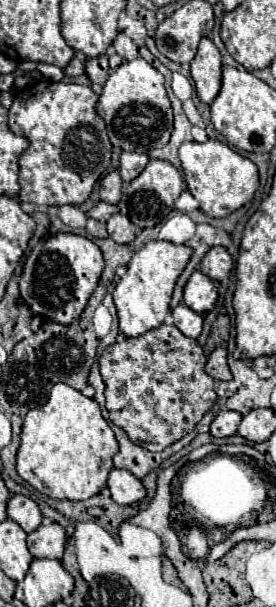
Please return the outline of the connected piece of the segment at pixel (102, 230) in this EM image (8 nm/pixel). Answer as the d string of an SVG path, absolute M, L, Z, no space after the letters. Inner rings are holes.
M88 219L86 231L88 231L92 237L98 237L98 239L106 239L106 237L108 237L106 225L104 225L104 223L100 223L100 221L96 221L96 219Z

